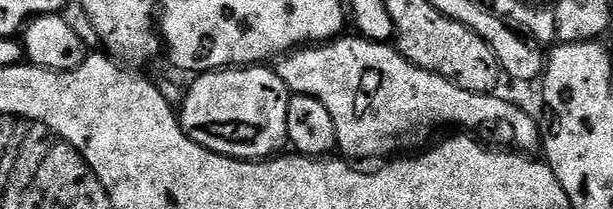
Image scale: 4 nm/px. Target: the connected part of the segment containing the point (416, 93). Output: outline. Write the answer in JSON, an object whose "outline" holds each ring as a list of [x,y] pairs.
{"outline":[[[338,37],[320,45],[306,45],[284,56],[276,64],[275,70],[293,95],[315,97],[323,101],[323,105],[327,105],[327,113],[331,113],[331,121],[335,121],[340,154],[346,160],[381,158],[384,160],[386,157],[416,152],[430,142],[428,139],[440,127],[464,129],[469,133],[477,133],[480,127],[497,127],[498,133],[503,138],[510,139],[514,143],[510,144],[521,153],[533,153],[536,152],[533,151],[536,147],[538,150],[542,146],[543,131],[537,128],[536,121],[523,108],[500,99],[500,94],[480,95],[471,93],[467,89],[459,89],[459,85],[416,67],[401,56],[396,46],[389,43],[375,43],[372,39],[360,37],[345,38]]]}

